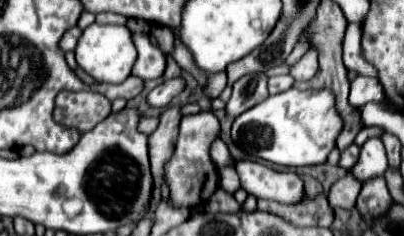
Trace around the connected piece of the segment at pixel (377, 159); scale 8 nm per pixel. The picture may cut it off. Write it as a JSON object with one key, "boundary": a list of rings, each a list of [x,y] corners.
{"boundary":[[[369,137],[363,147],[357,163],[353,165],[353,175],[359,181],[365,181],[375,175],[383,175],[388,169],[385,147],[379,137]]]}

